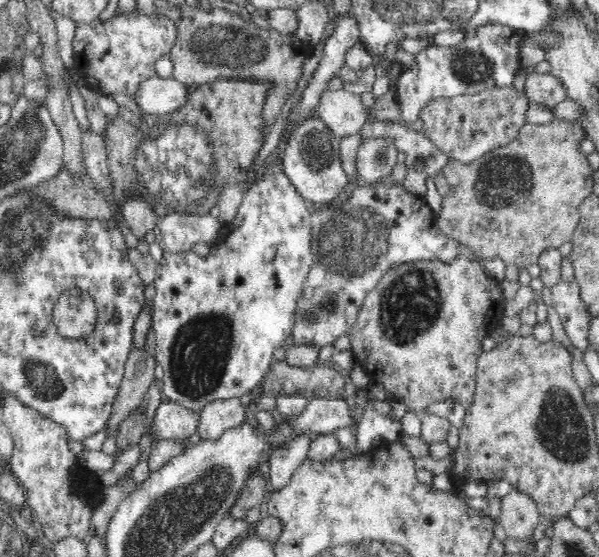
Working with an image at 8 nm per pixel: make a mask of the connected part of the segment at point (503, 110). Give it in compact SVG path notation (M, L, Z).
M513 85L512 89L508 86L499 88L488 88L481 91L478 95L462 95L454 97L439 97L432 99L430 103L422 109L422 120L424 120L426 137L434 140L434 145L440 150L444 150L450 159L460 162L473 162L481 158L489 151L502 147L518 137L520 128L527 124L527 111L530 107L530 98L526 94L526 89L518 89Z

